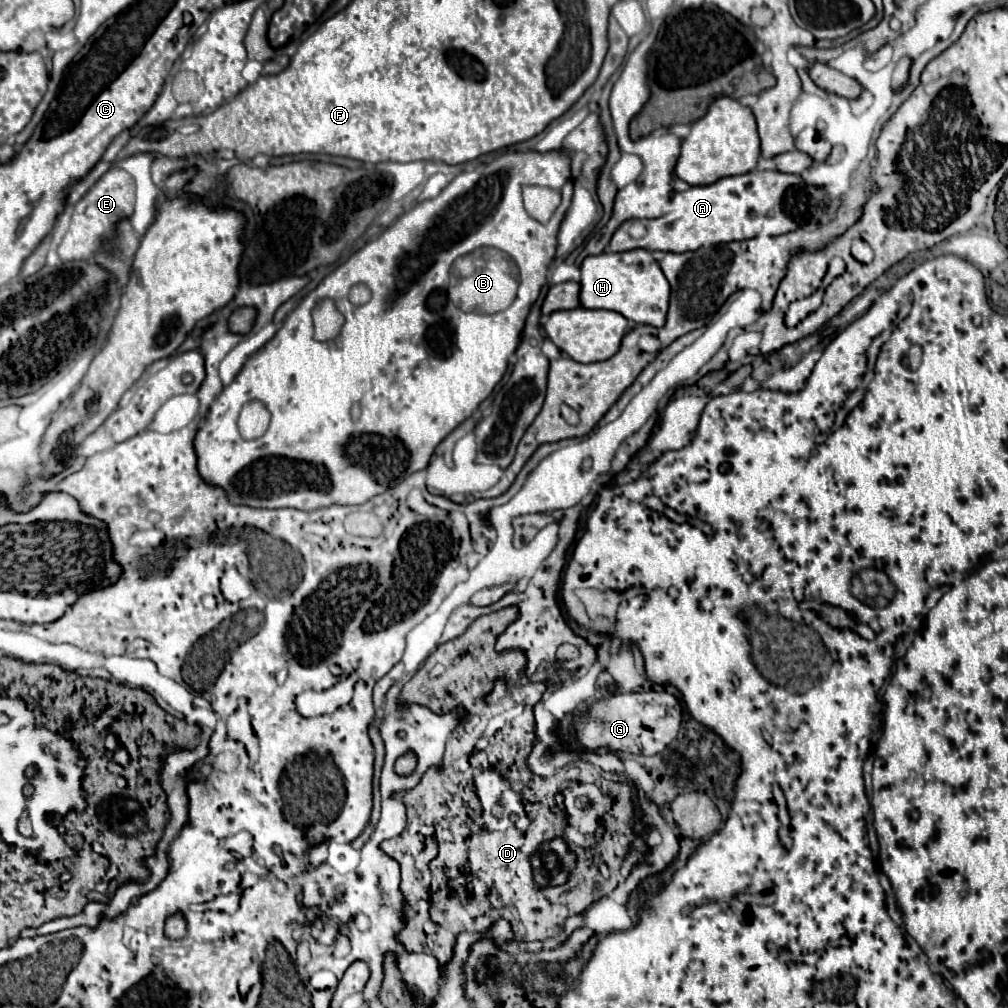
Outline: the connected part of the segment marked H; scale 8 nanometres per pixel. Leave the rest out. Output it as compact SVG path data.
M632 249L624 253L600 253L586 257L582 263L582 281L580 281L580 303L586 309L610 309L622 313L628 321L644 323L652 327L664 327L668 301L670 301L670 283L664 277L660 265L646 249Z

